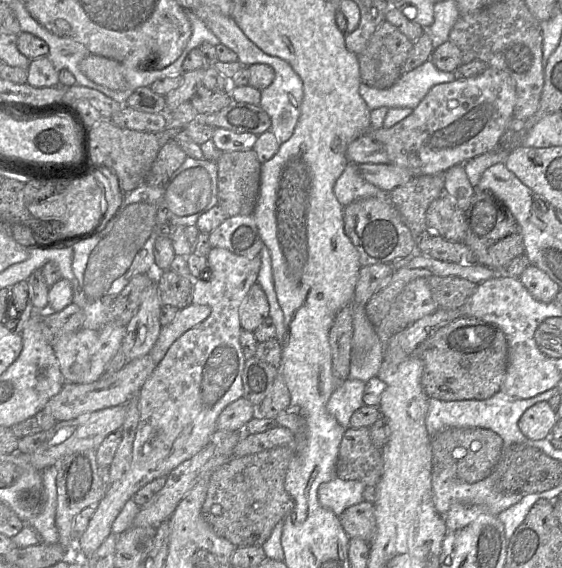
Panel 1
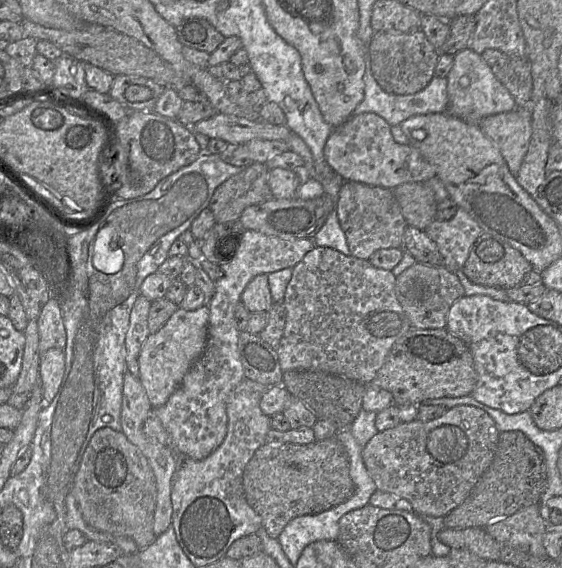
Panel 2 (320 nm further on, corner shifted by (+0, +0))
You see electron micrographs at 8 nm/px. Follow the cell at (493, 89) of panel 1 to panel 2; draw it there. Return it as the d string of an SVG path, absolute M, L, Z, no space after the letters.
M371 112L351 116L329 135L324 156L328 165L345 181L393 190L407 182L426 182L437 177L436 170L410 144L395 142L391 126L379 115Z

